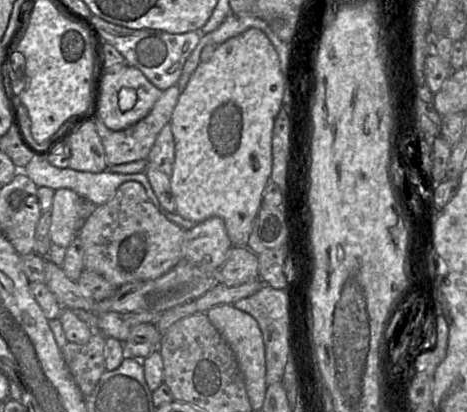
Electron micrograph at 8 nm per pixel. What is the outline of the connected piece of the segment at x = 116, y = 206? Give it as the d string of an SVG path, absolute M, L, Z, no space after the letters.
M136 181L122 183L114 198L94 208L83 223L78 237L83 245L84 269L94 271L117 288L127 283L157 279L171 270L182 259L185 230L167 219L153 205L142 184Z

